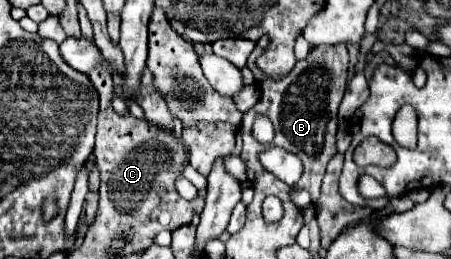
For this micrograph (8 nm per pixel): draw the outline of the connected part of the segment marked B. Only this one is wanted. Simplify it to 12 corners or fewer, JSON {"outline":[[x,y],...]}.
{"outline":[[346,44],[314,46],[290,74],[268,78],[252,114],[276,128],[272,146],[320,188],[336,154],[336,112],[348,80]]}

